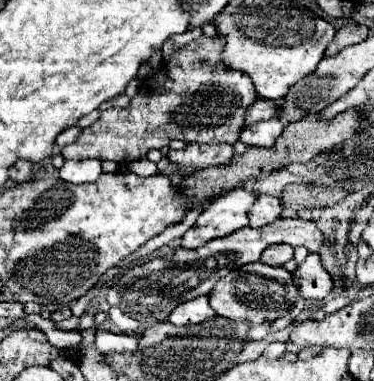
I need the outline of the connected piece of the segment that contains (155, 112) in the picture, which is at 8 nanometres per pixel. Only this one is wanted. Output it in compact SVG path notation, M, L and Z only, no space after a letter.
M205 35L185 45L173 59L163 63L153 77L141 81L141 89L127 109L113 107L103 111L99 121L83 129L75 143L61 149L61 155L77 161L107 159L125 165L145 157L151 149L167 147L173 139L233 145L241 131L241 119L245 117L247 107L257 101L257 93L245 73L227 69L219 61L223 47L225 39Z

